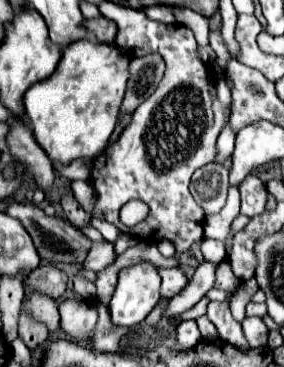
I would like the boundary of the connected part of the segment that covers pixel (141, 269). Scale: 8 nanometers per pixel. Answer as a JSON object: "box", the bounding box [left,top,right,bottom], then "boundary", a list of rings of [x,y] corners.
{"box":[108,262,160,328],"boundary":[[[140,262],[118,274],[116,292],[108,304],[110,318],[116,326],[132,328],[140,324],[160,302],[160,276],[156,266]]]}

